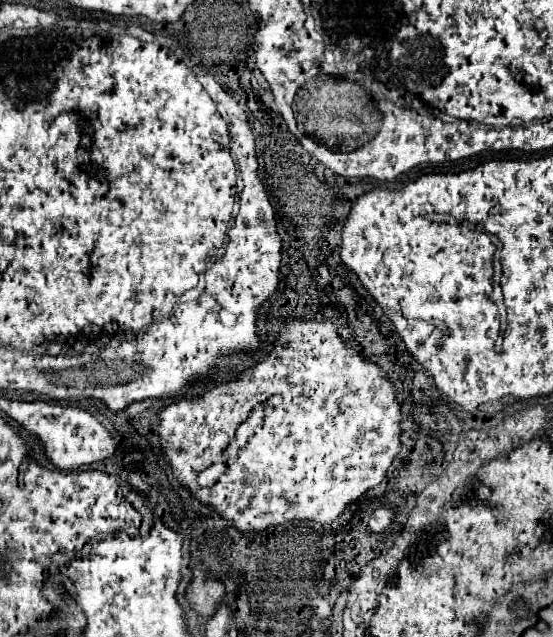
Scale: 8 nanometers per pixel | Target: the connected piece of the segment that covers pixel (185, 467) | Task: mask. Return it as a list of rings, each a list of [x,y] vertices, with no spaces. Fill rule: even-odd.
[[[291,321],[291,325],[286,325],[286,326],[284,326],[284,327],[283,327],[283,328],[282,328],[282,330],[281,330],[281,331],[280,331],[280,333],[279,333],[279,337],[278,337],[278,338],[277,338],[277,341],[276,341],[276,343],[275,343],[275,347],[274,347],[274,350],[273,350],[273,352],[272,352],[272,355],[268,355],[268,356],[267,356],[267,358],[266,358],[266,359],[265,359],[265,360],[263,360],[263,361],[261,361],[261,362],[259,362],[259,363],[258,363],[258,364],[257,364],[257,365],[256,365],[256,366],[255,366],[255,367],[254,367],[254,368],[253,368],[253,369],[252,369],[252,371],[247,371],[247,372],[246,372],[246,371],[245,371],[245,372],[242,372],[242,373],[241,373],[241,374],[240,374],[240,375],[239,375],[239,376],[238,376],[238,377],[237,377],[237,379],[234,379],[234,380],[231,380],[231,381],[227,381],[227,382],[226,382],[226,383],[227,383],[227,385],[217,385],[217,387],[215,387],[215,389],[213,389],[213,391],[209,391],[209,393],[205,393],[205,395],[201,395],[201,397],[197,397],[197,399],[193,399],[193,401],[185,401],[185,399],[181,399],[181,401],[177,401],[177,403],[173,403],[173,405],[169,405],[169,407],[165,407],[165,409],[163,409],[163,411],[161,411],[161,425],[159,425],[159,437],[161,437],[161,445],[163,445],[163,451],[165,451],[165,455],[167,455],[167,459],[169,459],[169,463],[171,463],[171,467],[173,467],[173,473],[175,473],[175,475],[177,475],[177,479],[179,479],[179,481],[183,481],[183,483],[185,483],[185,485],[187,485],[187,489],[189,489],[189,491],[191,491],[191,495],[193,495],[193,497],[197,497],[197,499],[199,499],[199,501],[201,501],[201,503],[209,503],[209,505],[213,505],[213,507],[215,507],[215,509],[217,509],[217,513],[219,513],[219,515],[221,515],[221,517],[225,517],[225,519],[227,519],[227,521],[229,521],[229,525],[233,525],[233,527],[237,527],[237,529],[239,529],[239,531],[263,531],[263,529],[267,529],[267,527],[269,527],[269,525],[281,525],[281,523],[285,523],[285,521],[294,521],[294,520],[295,520],[295,521],[311,521],[311,523],[319,523],[319,525],[321,525],[321,526],[325,526],[325,525],[329,525],[329,523],[332,523],[332,522],[333,522],[333,519],[335,519],[335,517],[337,517],[337,515],[339,515],[339,513],[341,513],[341,511],[343,511],[343,509],[345,509],[345,507],[347,507],[347,505],[349,505],[349,503],[351,503],[351,501],[355,501],[355,499],[359,499],[359,497],[361,497],[361,495],[363,495],[363,493],[361,493],[361,491],[363,491],[363,489],[365,489],[365,491],[369,491],[369,489],[371,489],[371,487],[373,487],[373,485],[377,485],[377,483],[379,483],[379,481],[381,481],[381,479],[383,479],[383,477],[385,477],[385,473],[387,473],[387,469],[389,469],[389,465],[391,465],[391,461],[393,461],[393,457],[395,457],[395,455],[397,455],[397,453],[399,453],[399,435],[401,435],[401,429],[399,429],[399,421],[401,421],[401,415],[399,415],[399,403],[397,403],[397,401],[395,401],[395,387],[393,387],[393,385],[391,385],[391,383],[389,383],[389,381],[387,381],[387,379],[385,379],[385,373],[383,373],[383,371],[381,371],[381,369],[379,369],[379,367],[377,367],[377,365],[373,365],[373,363],[369,363],[369,361],[365,361],[365,359],[363,359],[363,357],[361,357],[361,355],[359,355],[359,353],[357,353],[357,351],[355,351],[355,349],[351,349],[351,347],[347,347],[347,345],[343,345],[343,343],[341,343],[341,339],[339,339],[339,335],[337,335],[337,329],[335,329],[335,327],[333,327],[333,325],[331,325],[331,323],[329,323],[329,321],[323,321],[323,323],[319,323],[319,321],[303,321],[303,323],[299,323],[299,321]],[[269,406],[270,406],[270,408],[274,408],[274,407],[275,407],[275,409],[271,409],[271,411],[269,411],[269,413],[267,413],[267,417],[265,417],[265,423],[263,423],[263,427],[261,427],[261,429],[259,429],[259,431],[257,431],[257,433],[255,433],[255,435],[253,435],[253,434],[254,434],[254,431],[255,431],[255,426],[258,426],[258,425],[261,425],[261,423],[262,423],[262,422],[263,422],[263,419],[264,419],[264,413],[265,413],[265,411],[266,411],[266,410],[267,410],[267,409],[268,409],[268,407],[269,407]],[[238,452],[239,452],[239,457],[237,457],[237,459],[235,459],[235,461],[233,461],[233,463],[231,463],[231,465],[229,465],[229,467],[227,467],[227,473],[225,473],[225,472],[226,472],[226,466],[225,466],[225,464],[224,464],[224,463],[219,463],[219,461],[225,461],[225,459],[229,459],[229,458],[233,458],[233,457],[236,457],[236,456],[237,456],[237,454],[238,454]]]

